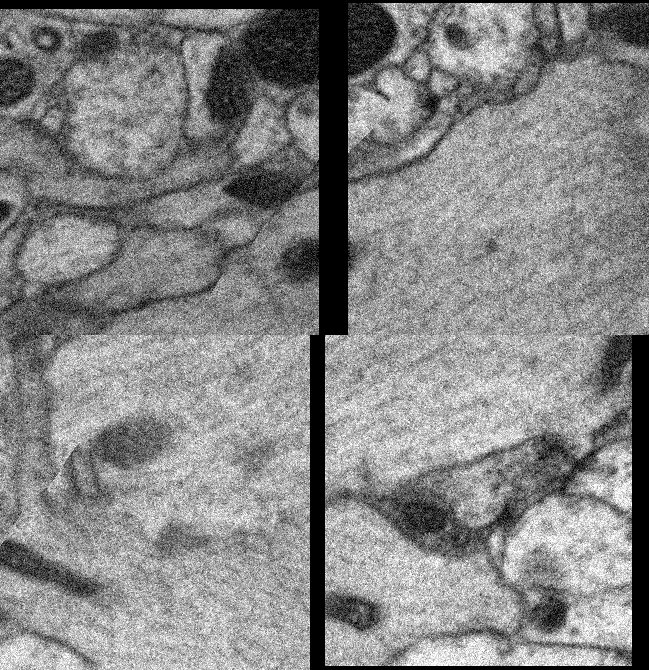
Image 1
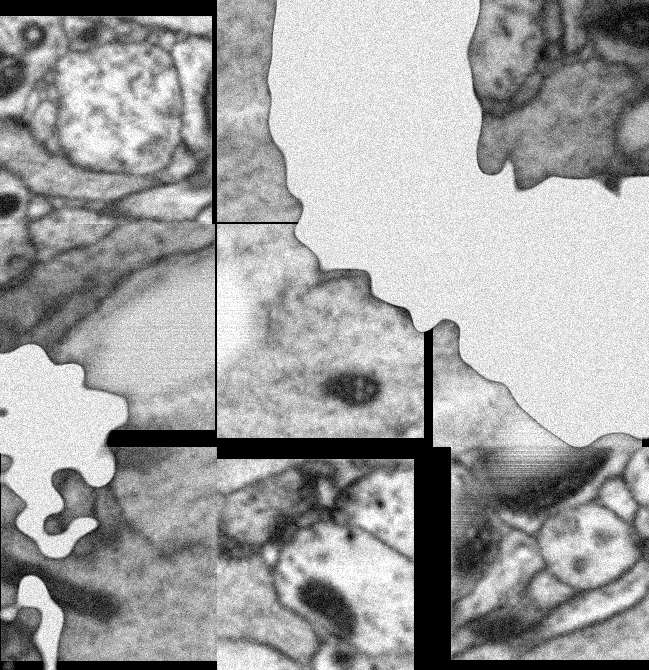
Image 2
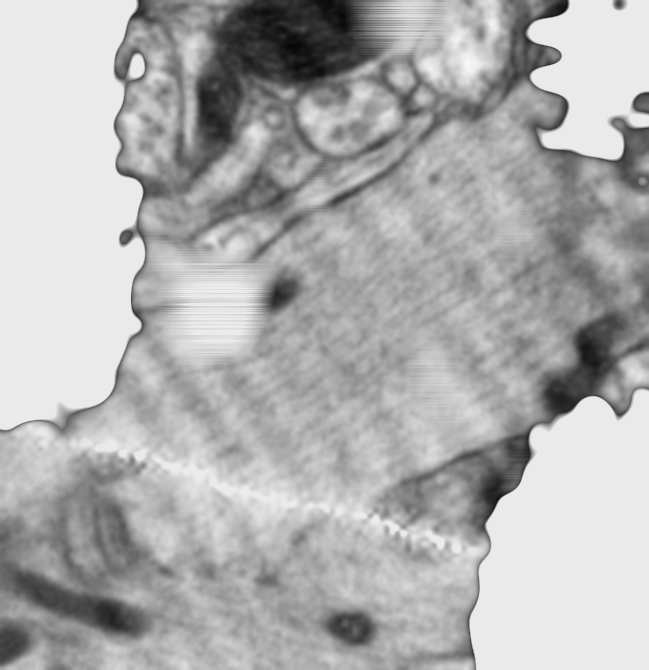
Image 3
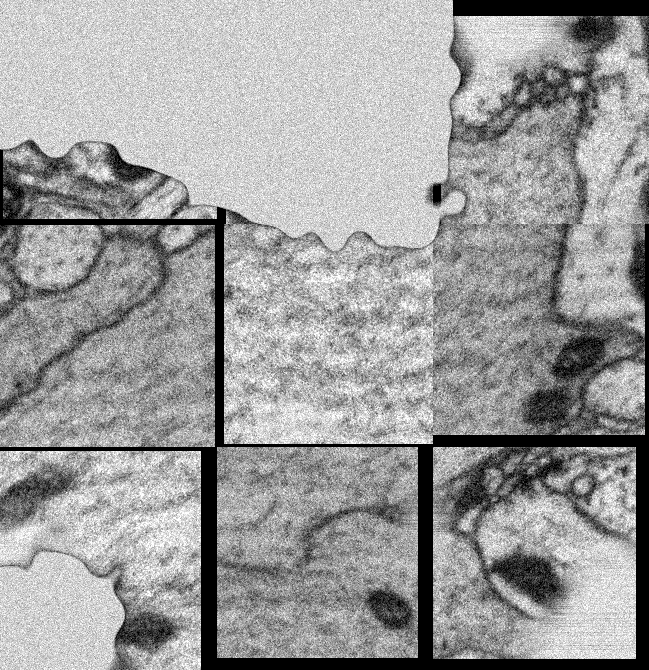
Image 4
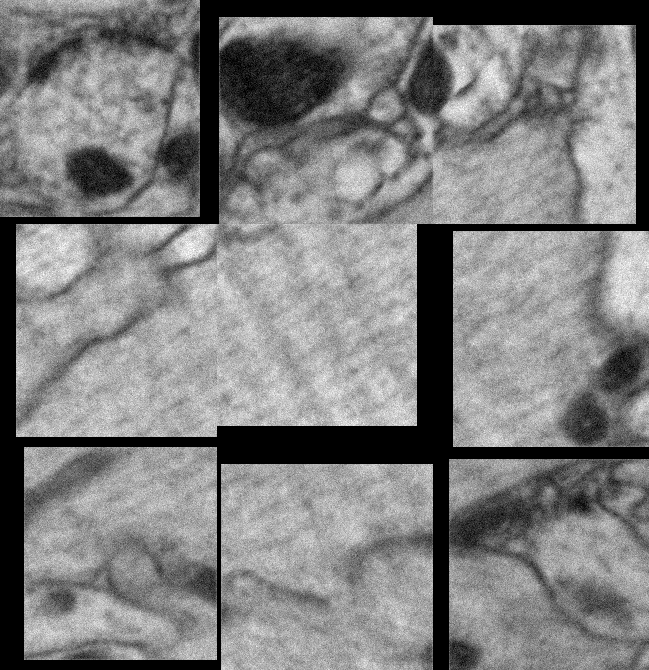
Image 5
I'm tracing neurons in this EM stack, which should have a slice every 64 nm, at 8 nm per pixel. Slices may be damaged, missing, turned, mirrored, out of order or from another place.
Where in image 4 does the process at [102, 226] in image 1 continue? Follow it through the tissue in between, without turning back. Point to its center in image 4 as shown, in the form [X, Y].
[57, 250]

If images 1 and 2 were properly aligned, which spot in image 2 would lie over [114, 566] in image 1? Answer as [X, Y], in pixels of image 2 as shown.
[117, 577]

